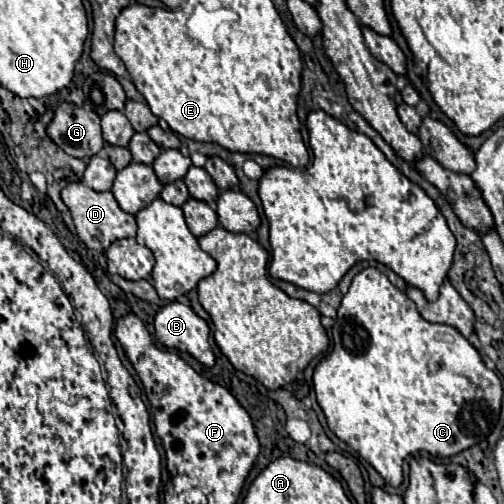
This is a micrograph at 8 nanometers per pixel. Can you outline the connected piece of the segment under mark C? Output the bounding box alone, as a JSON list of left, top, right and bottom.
[313,267,503,487]

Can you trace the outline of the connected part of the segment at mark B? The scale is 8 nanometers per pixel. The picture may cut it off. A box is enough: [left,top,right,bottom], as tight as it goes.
[155,301,215,367]

